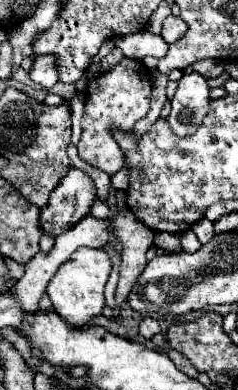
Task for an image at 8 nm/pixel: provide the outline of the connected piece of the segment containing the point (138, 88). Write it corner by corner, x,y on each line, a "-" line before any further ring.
123,58
113,70
103,72
99,78
91,80
85,92
85,112
81,118
81,142
77,144
79,148
79,158
85,160
87,164
107,172
113,176
123,168
123,154
121,148
117,148
117,142
113,140
109,126
121,126
123,130
129,130
137,120
145,118
149,112
149,100
151,100
151,76
149,72
131,58

